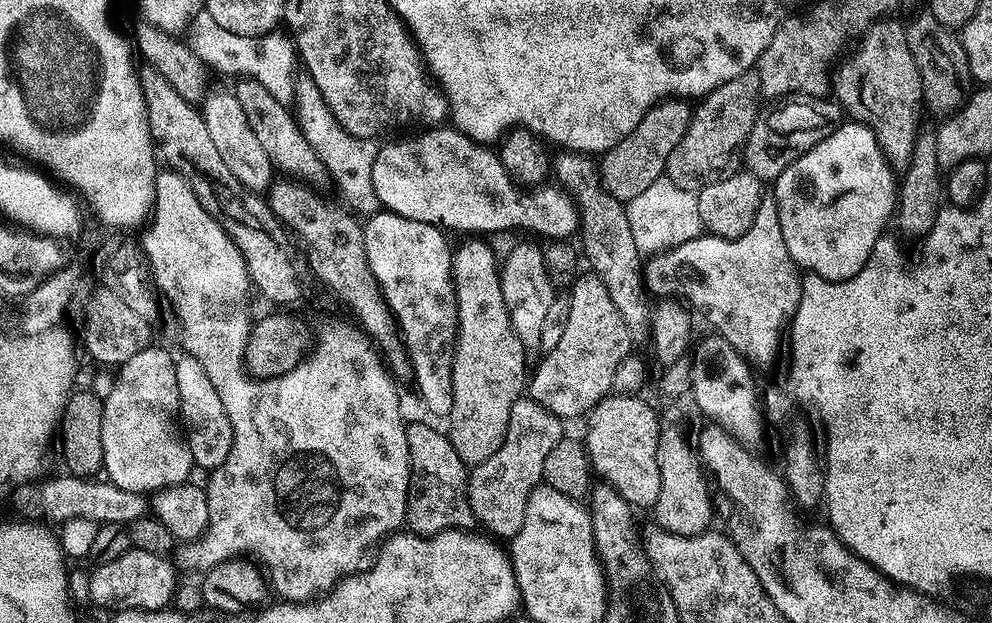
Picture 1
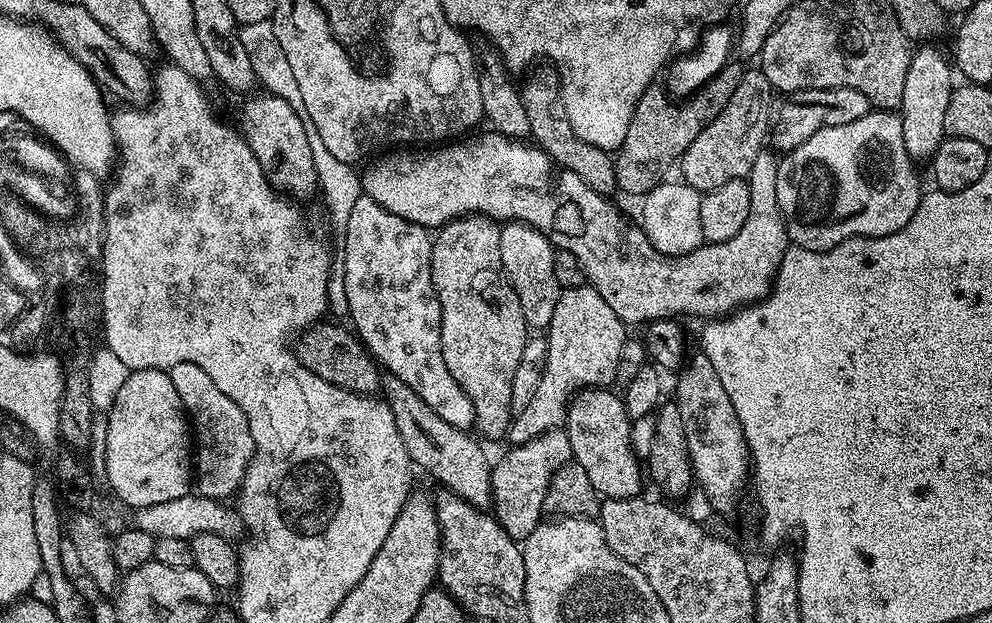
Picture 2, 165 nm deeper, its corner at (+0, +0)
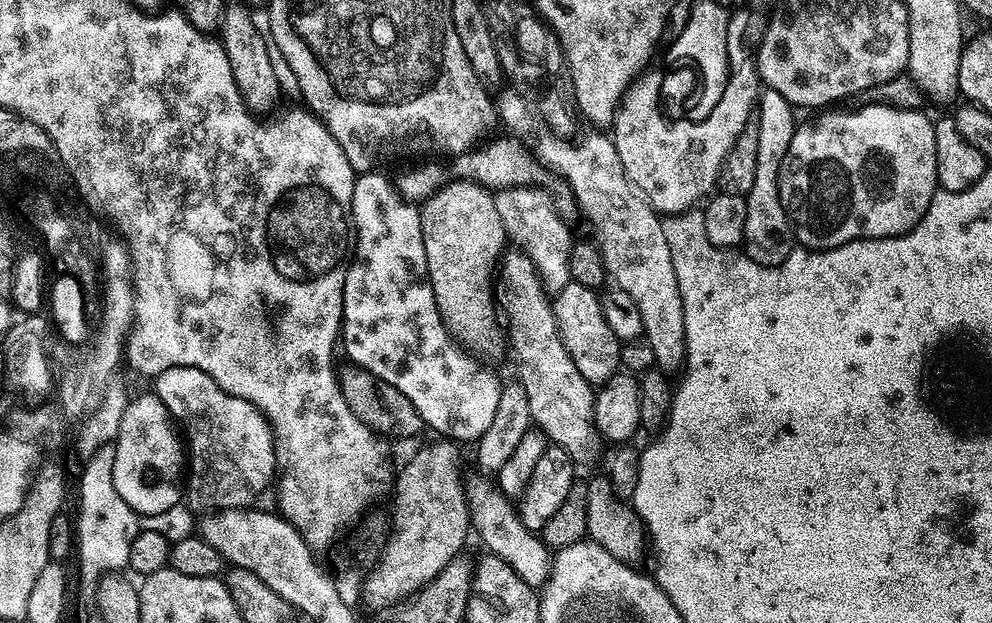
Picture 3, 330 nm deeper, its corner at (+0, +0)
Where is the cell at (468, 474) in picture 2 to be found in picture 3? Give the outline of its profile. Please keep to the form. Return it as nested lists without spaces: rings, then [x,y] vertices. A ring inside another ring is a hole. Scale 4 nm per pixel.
[[[487,475],[467,477],[464,486],[464,496],[468,499],[468,519],[473,533],[480,535],[487,551],[493,556],[502,558],[530,587],[543,589],[552,571],[553,553],[537,533],[532,532],[520,520],[517,505],[500,489],[495,479]]]

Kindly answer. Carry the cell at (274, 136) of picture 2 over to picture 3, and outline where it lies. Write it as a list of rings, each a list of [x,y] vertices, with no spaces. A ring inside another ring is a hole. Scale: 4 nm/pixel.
[[[229,3],[224,9],[224,21],[218,29],[219,39],[224,46],[224,53],[230,62],[230,74],[234,74],[234,82],[238,86],[238,94],[244,100],[248,111],[253,114],[264,114],[282,100],[278,86],[278,78],[274,75],[274,66],[270,66],[270,54],[266,46],[269,37],[254,26],[253,9],[243,8],[240,4]]]

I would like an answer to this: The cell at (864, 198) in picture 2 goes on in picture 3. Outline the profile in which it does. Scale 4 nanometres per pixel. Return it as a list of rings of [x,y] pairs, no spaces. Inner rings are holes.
[[[864,104],[857,112],[827,112],[797,127],[780,167],[780,197],[792,223],[795,243],[809,250],[823,250],[851,240],[909,232],[926,214],[938,191],[933,117],[923,116],[920,110],[902,110],[885,104]]]

